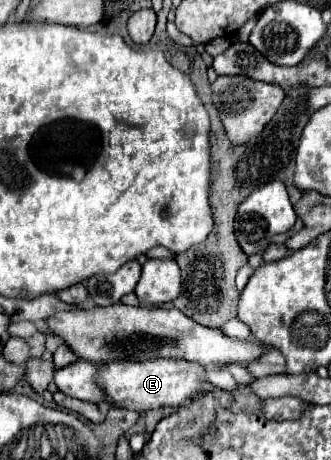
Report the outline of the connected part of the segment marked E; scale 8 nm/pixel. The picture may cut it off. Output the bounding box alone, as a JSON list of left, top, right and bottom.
[98,360,208,410]

